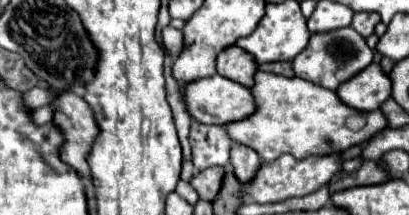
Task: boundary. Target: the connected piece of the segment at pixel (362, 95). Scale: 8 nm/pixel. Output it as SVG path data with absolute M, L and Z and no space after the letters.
M371 63L365 71L339 85L337 95L343 103L359 111L375 111L391 97L391 79L379 63Z

